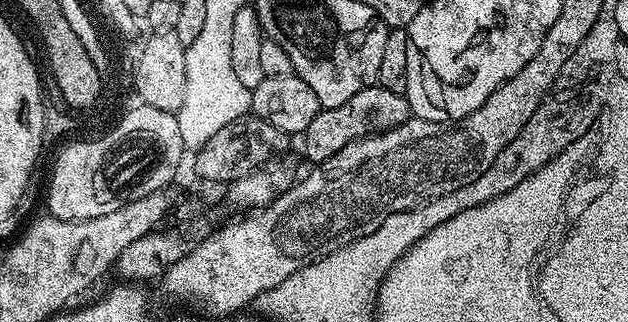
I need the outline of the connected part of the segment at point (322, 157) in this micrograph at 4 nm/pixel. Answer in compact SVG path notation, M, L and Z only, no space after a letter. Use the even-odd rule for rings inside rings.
M374 85L367 89L359 89L359 93L355 93L355 97L349 98L348 101L343 101L343 105L322 109L315 117L315 121L307 125L299 142L305 150L306 157L310 159L310 164L316 165L335 157L335 153L339 153L343 145L362 139L365 135L378 135L380 131L395 129L406 123L410 117L409 100L404 95L380 85Z

